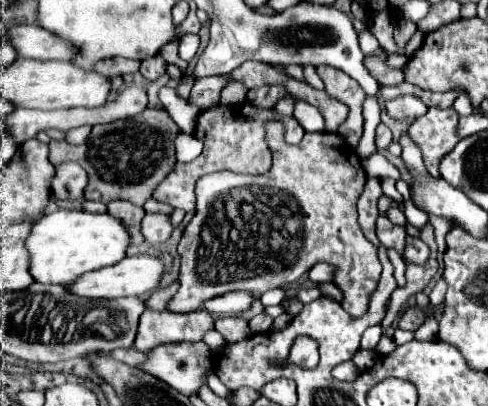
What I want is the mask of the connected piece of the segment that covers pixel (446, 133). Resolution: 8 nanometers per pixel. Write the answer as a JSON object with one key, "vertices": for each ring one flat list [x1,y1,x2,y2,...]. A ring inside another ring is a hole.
{"vertices":[[429,107,429,111,423,117,417,117,409,127,409,135,421,147,425,167,433,177,439,177,439,161,443,155,459,143,457,119,459,115,451,107]]}

